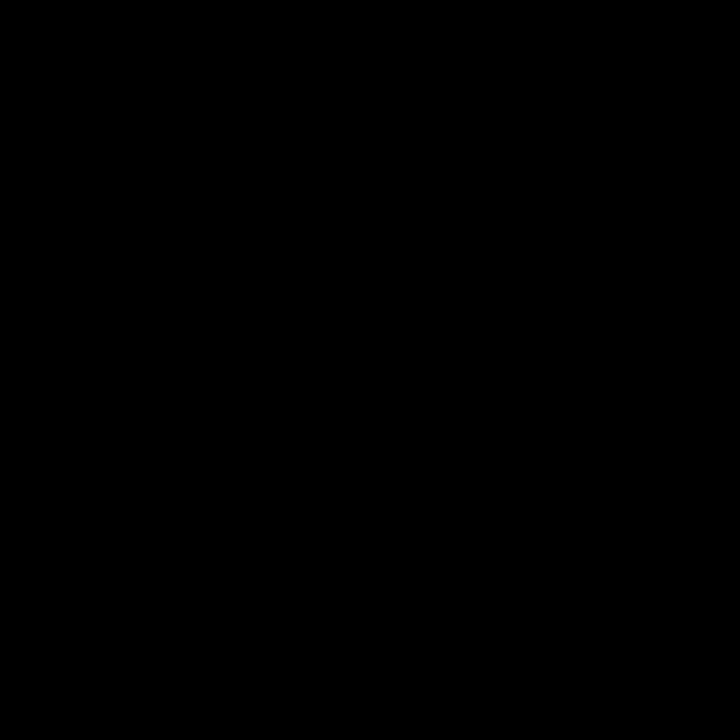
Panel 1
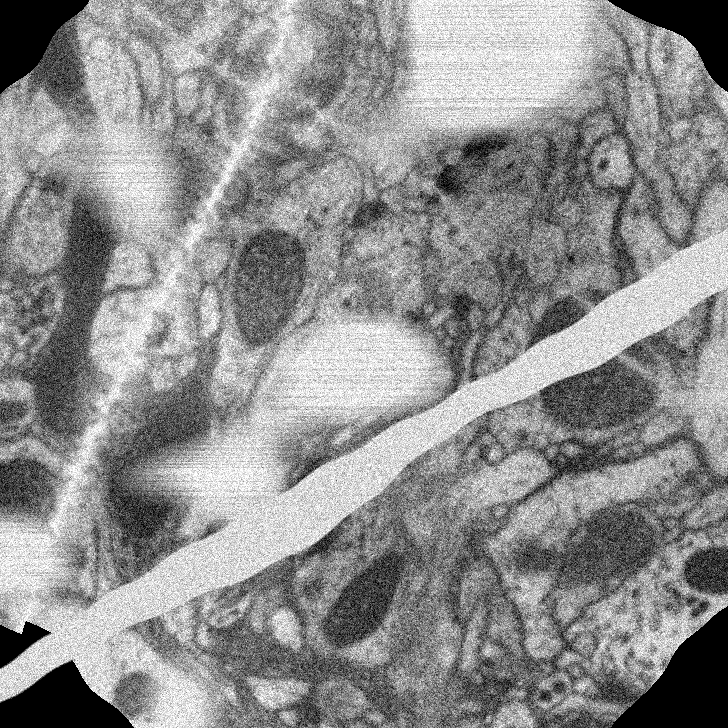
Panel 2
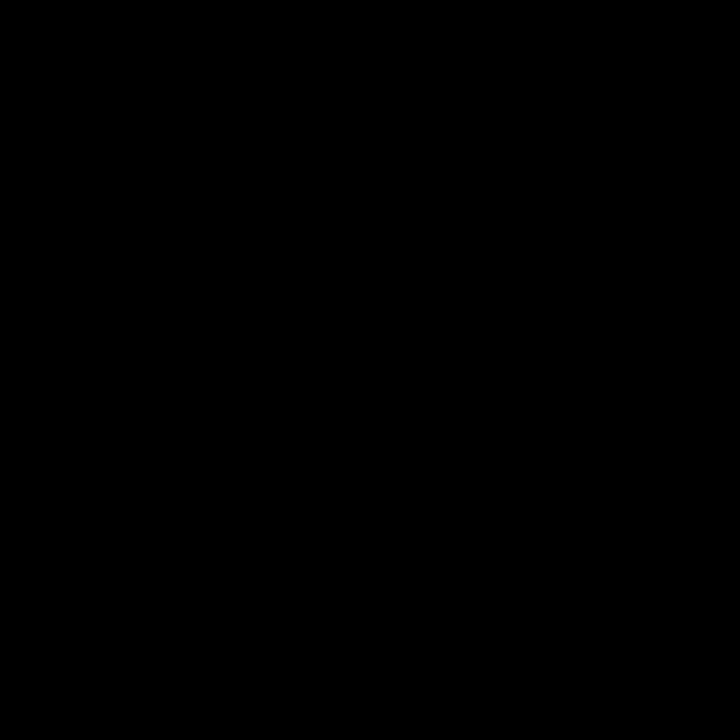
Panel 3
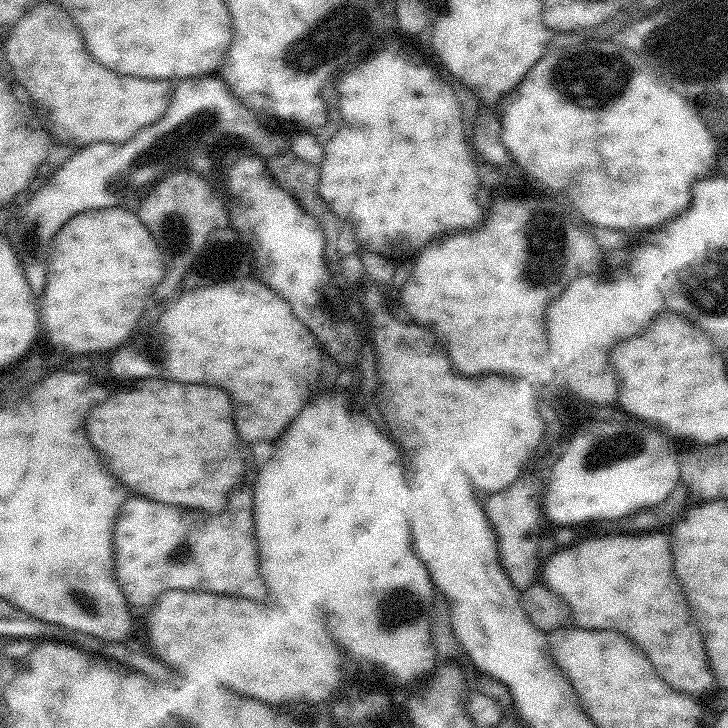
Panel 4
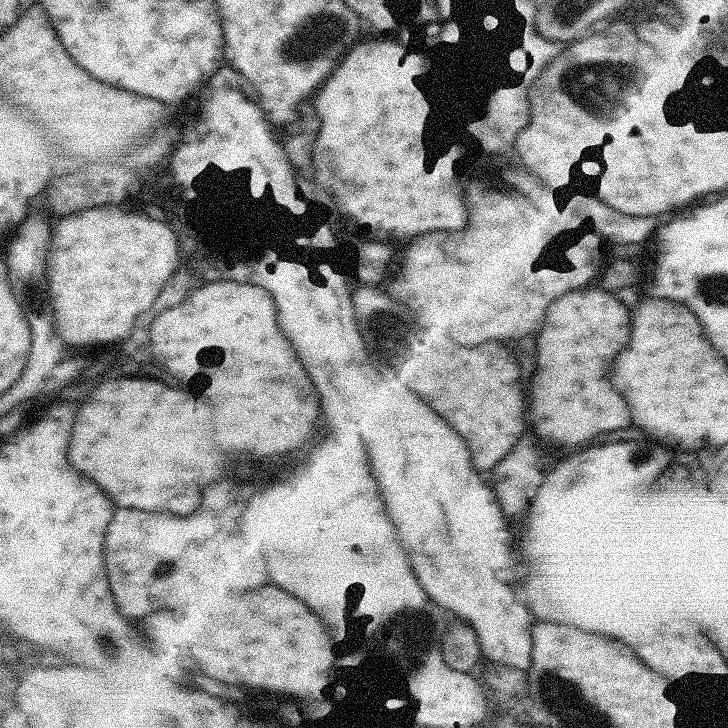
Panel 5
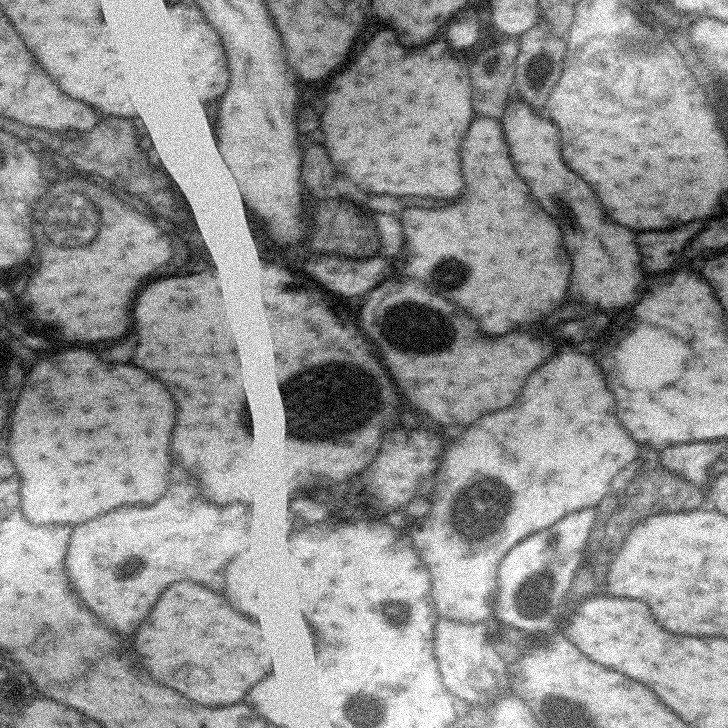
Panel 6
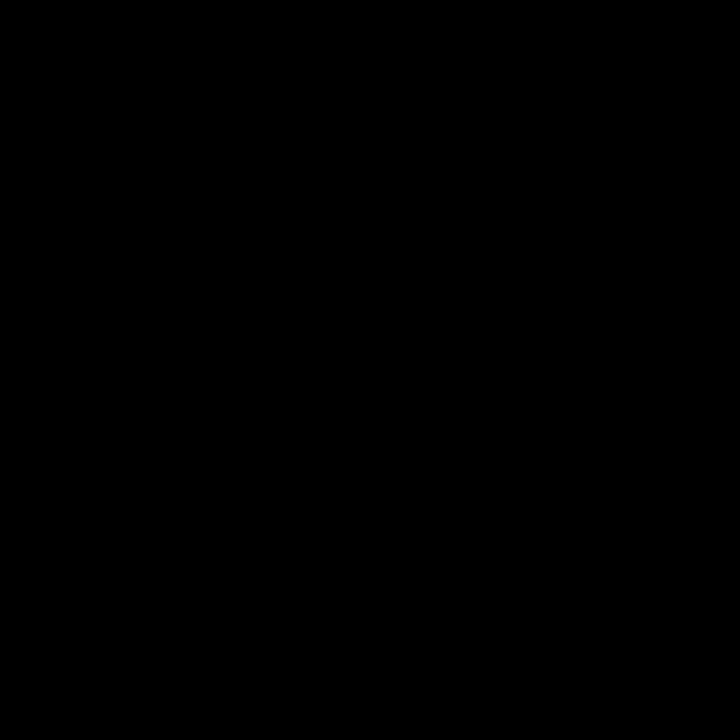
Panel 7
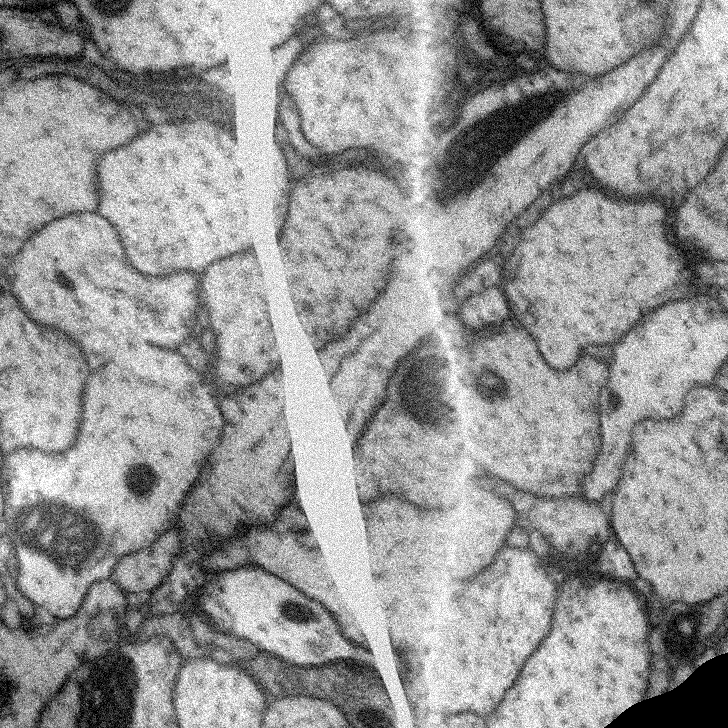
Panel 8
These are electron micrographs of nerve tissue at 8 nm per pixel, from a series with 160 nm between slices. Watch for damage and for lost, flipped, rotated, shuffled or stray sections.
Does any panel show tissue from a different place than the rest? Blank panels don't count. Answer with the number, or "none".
2

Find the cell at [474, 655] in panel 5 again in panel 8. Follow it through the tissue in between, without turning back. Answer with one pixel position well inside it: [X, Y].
[143, 572]

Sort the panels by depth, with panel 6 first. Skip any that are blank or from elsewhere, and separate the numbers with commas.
6, 8, 5, 4

